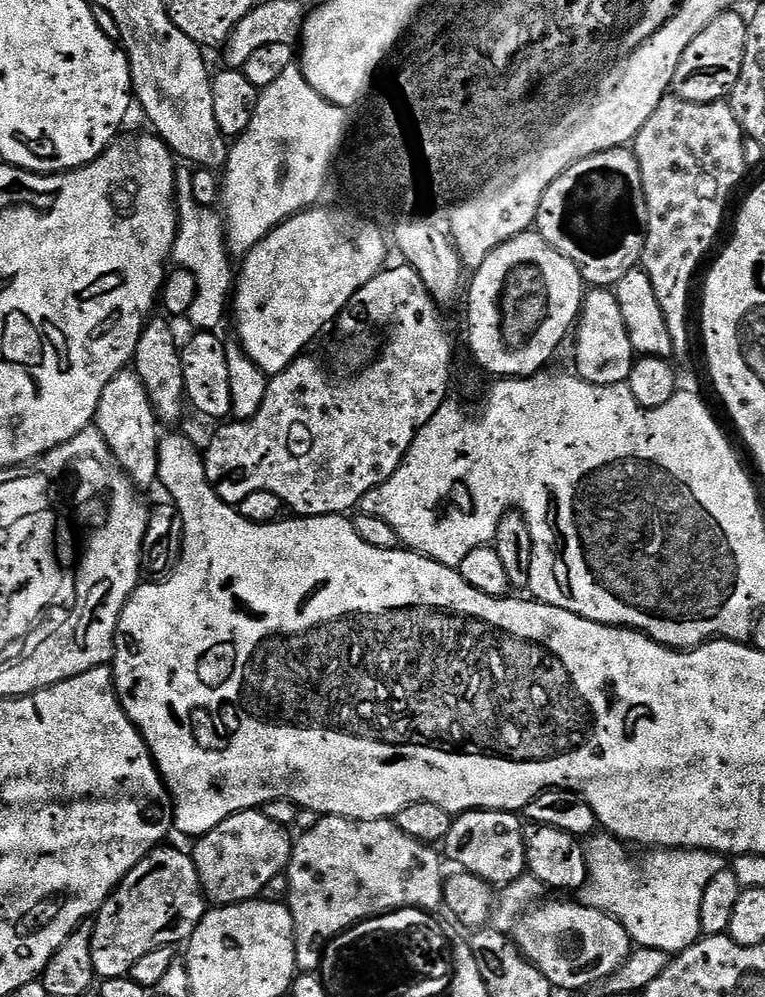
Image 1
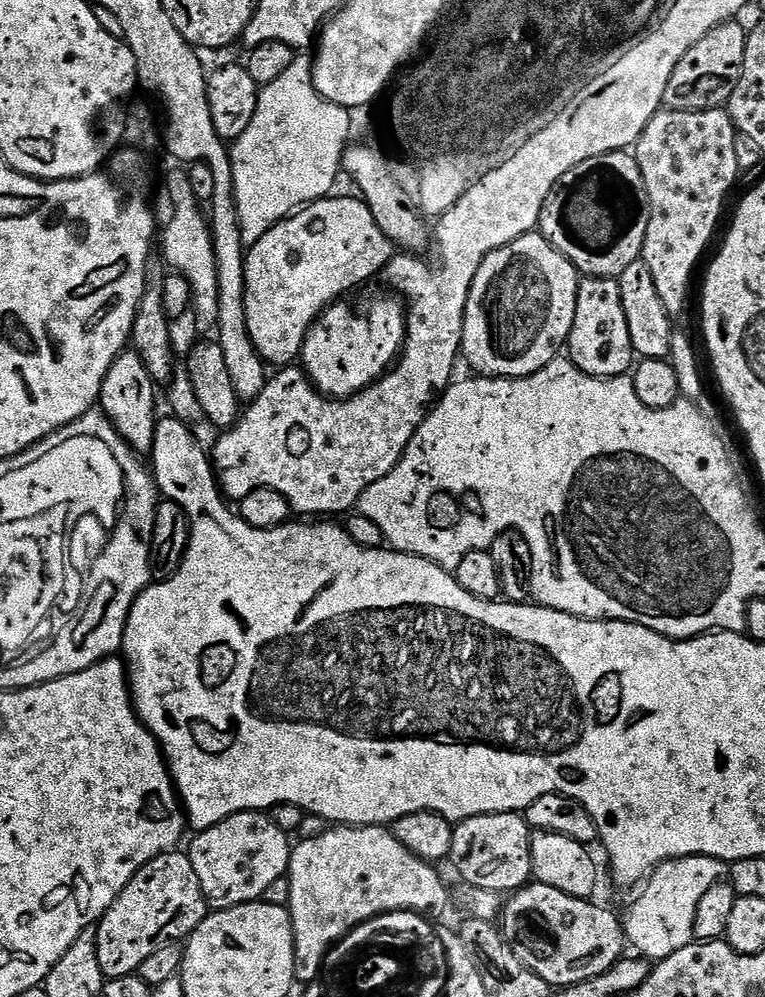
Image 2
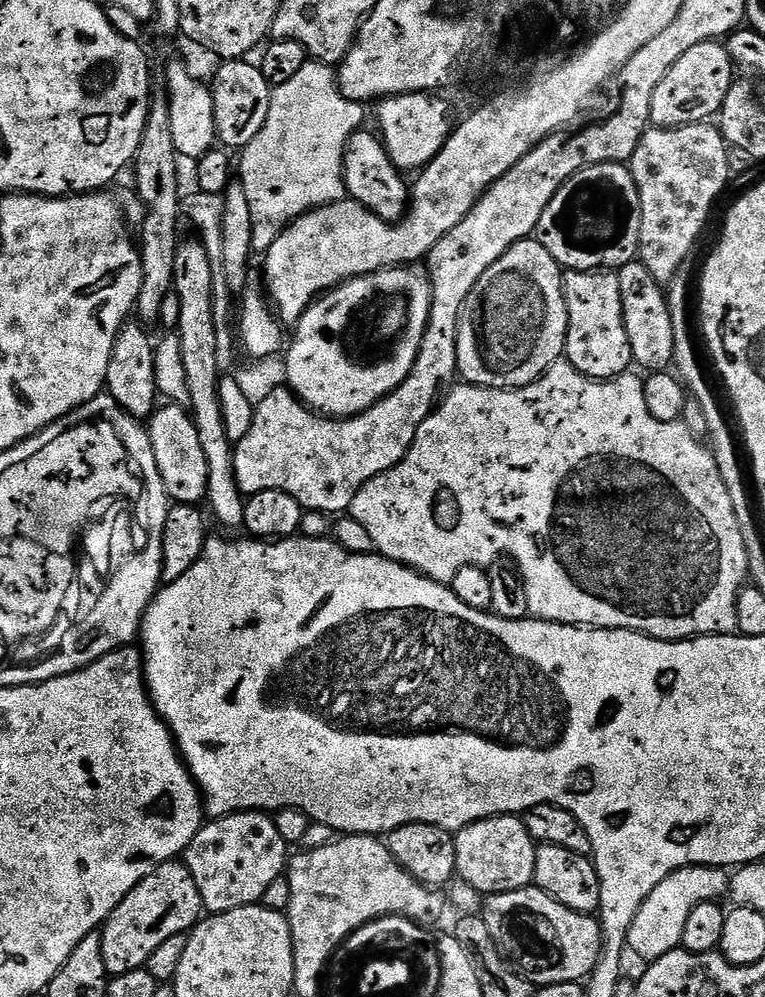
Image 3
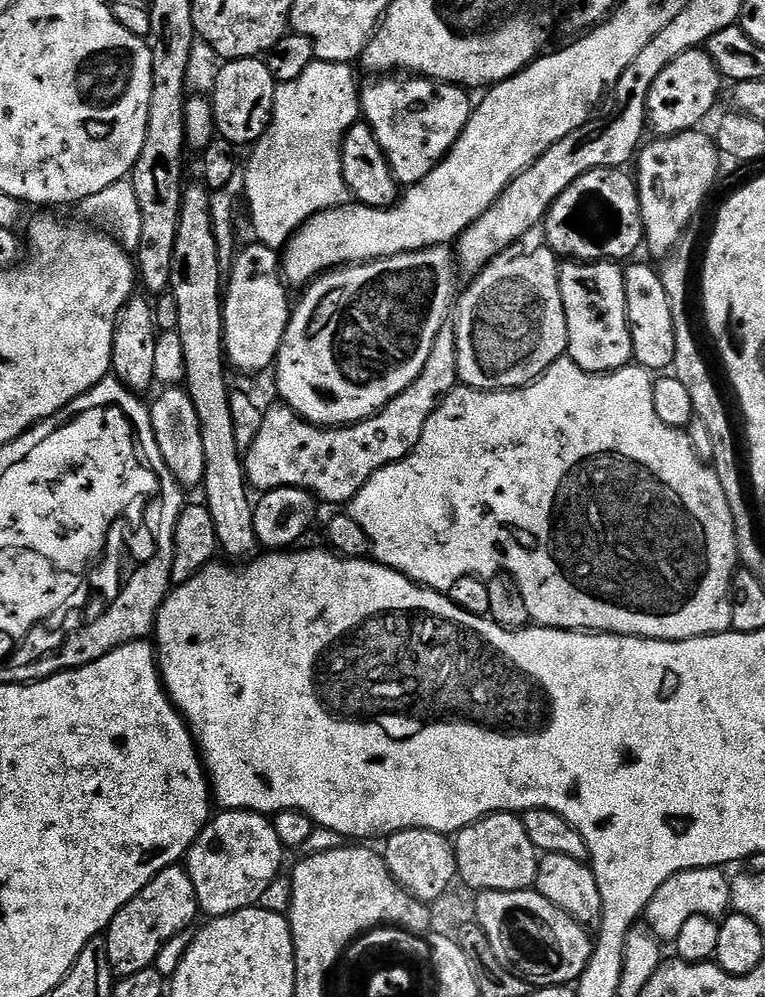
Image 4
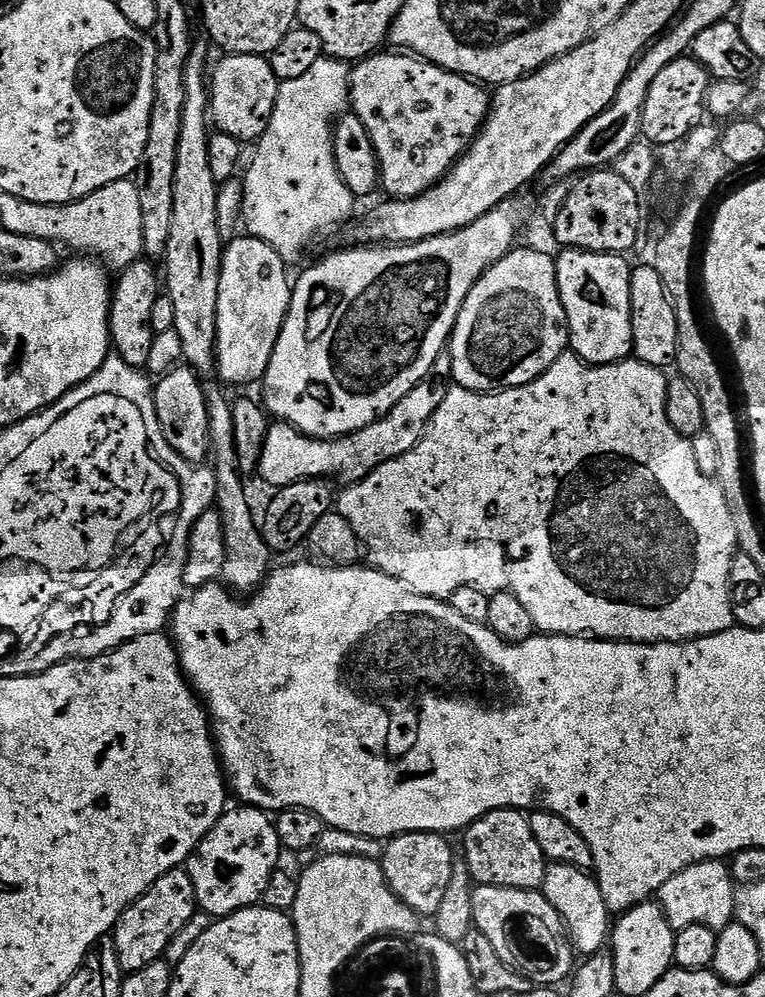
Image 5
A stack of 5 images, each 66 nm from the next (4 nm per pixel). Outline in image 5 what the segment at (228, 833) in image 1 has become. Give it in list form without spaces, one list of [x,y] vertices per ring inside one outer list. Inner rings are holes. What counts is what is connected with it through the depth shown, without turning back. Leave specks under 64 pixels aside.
[[[235,807],[225,811],[186,861],[199,911],[213,918],[257,907],[264,899],[270,878],[281,867],[282,849],[273,817],[259,808]]]

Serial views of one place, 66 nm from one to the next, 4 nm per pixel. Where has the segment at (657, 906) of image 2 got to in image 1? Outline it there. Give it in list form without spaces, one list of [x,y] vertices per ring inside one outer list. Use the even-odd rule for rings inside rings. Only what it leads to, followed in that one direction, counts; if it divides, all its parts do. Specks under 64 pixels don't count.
[[[596,834],[587,841],[588,880],[584,887],[579,889],[579,903],[614,917],[626,930],[633,945],[662,950],[669,954],[685,952],[701,939],[702,894],[706,894],[706,885],[710,878],[714,878],[714,874],[726,867],[725,857],[718,852],[704,852],[700,848],[658,848],[645,851],[644,860],[639,860],[636,856],[628,856],[627,851],[629,852],[629,849],[615,836]]]

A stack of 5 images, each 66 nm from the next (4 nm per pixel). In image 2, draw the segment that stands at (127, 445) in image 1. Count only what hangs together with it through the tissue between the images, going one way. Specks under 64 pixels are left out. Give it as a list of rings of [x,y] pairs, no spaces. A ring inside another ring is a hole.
[[[135,350],[121,352],[102,382],[99,407],[119,430],[120,436],[132,447],[132,451],[137,454],[148,454],[152,451],[158,423],[156,391],[158,391],[156,381],[152,379],[150,370],[146,368],[143,357]]]

